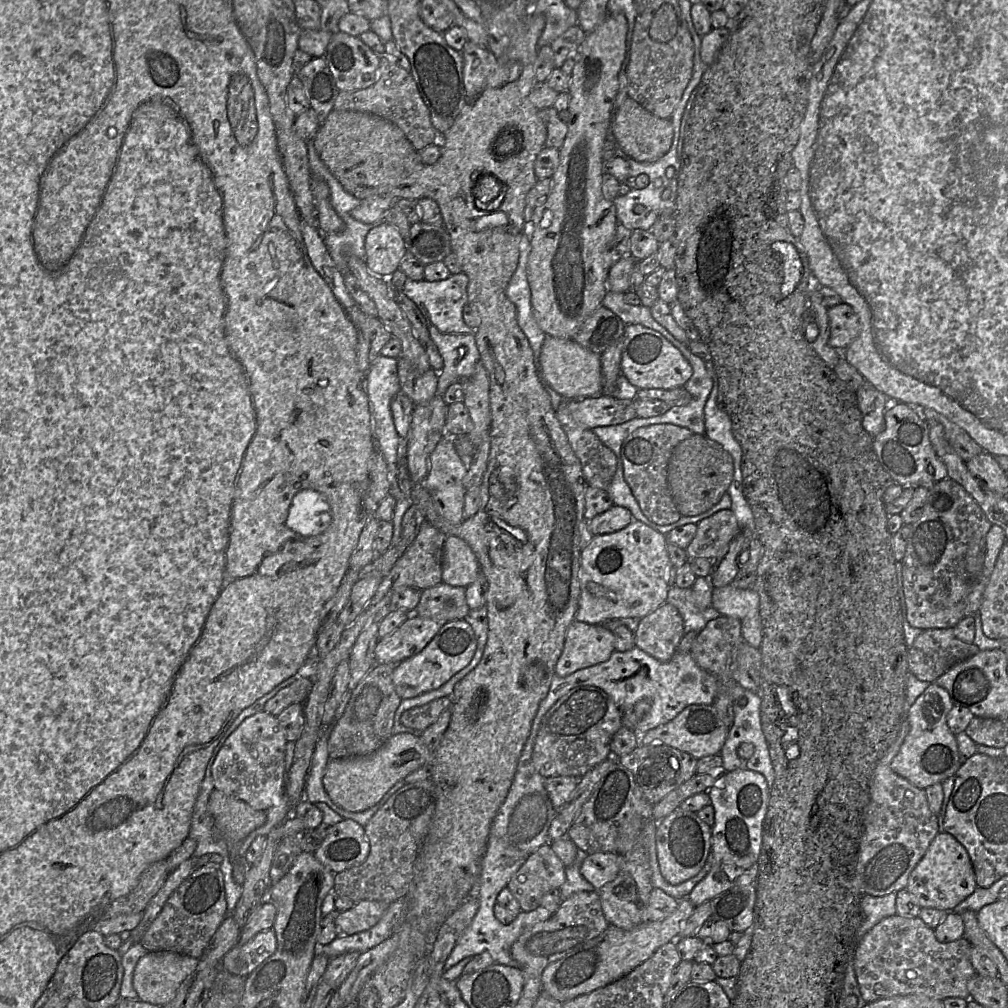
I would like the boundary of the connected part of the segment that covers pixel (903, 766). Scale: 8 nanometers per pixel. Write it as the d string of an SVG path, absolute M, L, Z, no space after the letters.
M933 682L926 688L906 713L909 732L891 762L893 772L921 789L942 783L956 774L962 764L962 759L956 737L947 725L947 715L953 706L948 692L942 687Z

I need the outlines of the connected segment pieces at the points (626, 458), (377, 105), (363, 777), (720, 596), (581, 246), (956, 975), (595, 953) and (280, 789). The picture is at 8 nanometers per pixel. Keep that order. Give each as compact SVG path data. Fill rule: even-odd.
M656 424L636 429L622 443L621 457L624 466L625 481L629 485L644 515L655 524L670 525L682 517L676 508L669 489L668 465L675 447L692 435L693 432L688 428L672 424Z
M380 55L376 82L361 90L340 91L334 102L333 110L367 112L386 119L404 132L418 152L428 145L436 143L441 137L431 123L429 110L419 93L413 76L388 55Z
M392 734L376 752L365 757L331 759L326 765L323 785L331 800L349 812L363 812L376 805L398 781L426 763L433 762L434 752L422 742L420 735Z
M730 584L713 588L712 606L721 616L731 616L742 621L749 614L759 612L760 599L753 588L740 589Z
M623 14L608 15L598 27L585 35L578 47L580 59L570 74L570 101L567 108L570 115L567 134L559 149L559 164L551 177L551 190L545 202L533 211L529 225L531 250L527 278L531 304L536 322L547 336L574 339L585 321L603 305L608 290L608 271L612 266L609 261L609 245L618 221L613 200L606 199L602 193L602 152L607 129L612 124L613 103L619 87L619 71L625 58L627 31L628 23Z
M894 914L883 918L858 940L854 951L854 968L861 995L867 1003L903 995L923 995L939 1000L947 997L969 999L967 984L976 974L970 956L971 943L966 937L941 942L936 938L934 929L919 916Z
M683 898L675 911L662 920L645 921L628 930L609 925L599 936L549 964L542 973L542 991L564 1003L617 981L648 960L659 947L680 938L681 928L694 910L693 903Z
M259 712L246 718L224 741L211 773L214 789L246 802L255 810L278 806L286 788L285 751L288 740L277 716Z

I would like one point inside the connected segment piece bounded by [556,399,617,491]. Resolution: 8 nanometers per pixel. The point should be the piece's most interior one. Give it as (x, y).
(599, 464)

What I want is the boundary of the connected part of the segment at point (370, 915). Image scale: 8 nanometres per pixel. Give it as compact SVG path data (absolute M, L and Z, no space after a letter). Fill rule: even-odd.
M361 900L344 912L339 912L335 924L340 935L351 935L370 929L383 916L388 905L372 900Z

